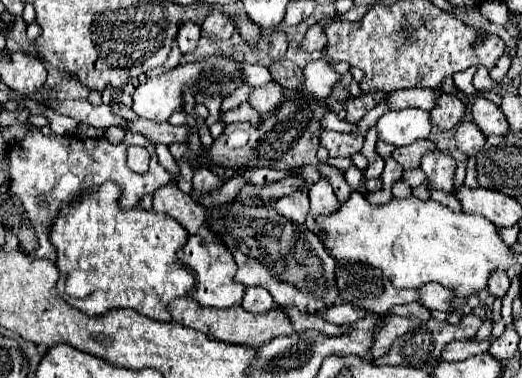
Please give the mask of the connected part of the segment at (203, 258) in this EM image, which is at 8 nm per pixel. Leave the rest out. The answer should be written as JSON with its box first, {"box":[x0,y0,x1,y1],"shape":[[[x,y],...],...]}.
{"box":[178,224,244,308],"shape":[[[204,224],[194,236],[188,238],[188,242],[182,250],[178,250],[178,260],[184,266],[188,266],[196,276],[196,288],[192,292],[192,298],[200,306],[230,308],[230,306],[236,306],[242,302],[244,286],[234,282],[236,262],[234,262],[232,254],[226,250],[226,246],[222,246],[222,242],[216,238],[216,234],[212,234],[207,224]]]}

